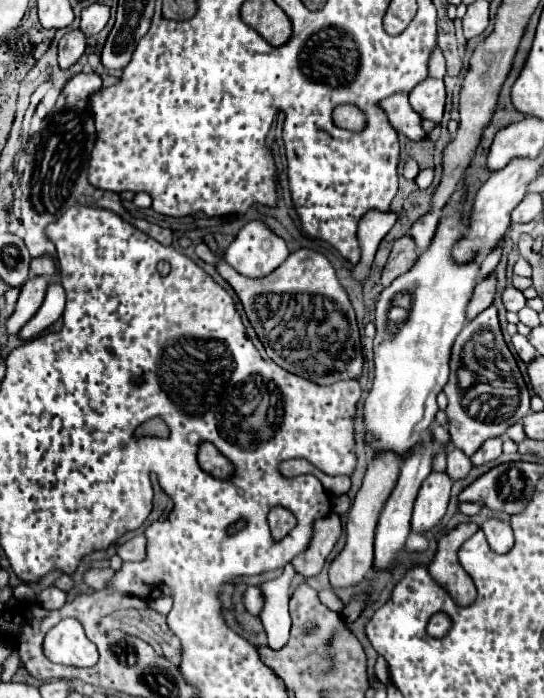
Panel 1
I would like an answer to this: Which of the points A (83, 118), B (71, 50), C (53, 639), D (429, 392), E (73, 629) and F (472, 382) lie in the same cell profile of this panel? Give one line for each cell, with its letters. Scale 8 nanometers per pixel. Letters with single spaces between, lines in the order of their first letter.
A
B
C E
D
F

